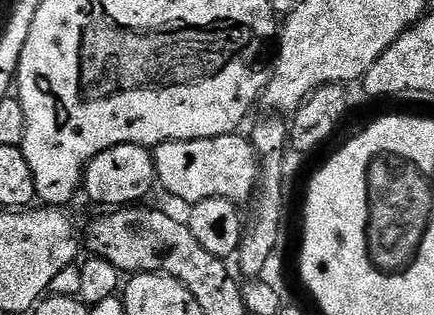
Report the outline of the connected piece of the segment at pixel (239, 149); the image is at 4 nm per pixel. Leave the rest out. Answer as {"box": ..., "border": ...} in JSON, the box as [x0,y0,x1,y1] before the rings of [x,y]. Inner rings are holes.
{"box":[152,132,259,204],"border":[[[235,132],[205,138],[204,140],[176,140],[175,142],[161,142],[153,147],[152,153],[156,164],[157,185],[163,186],[174,198],[179,198],[185,204],[193,204],[209,198],[223,198],[229,202],[245,204],[251,201],[256,187],[259,185],[259,154],[249,137],[241,138],[241,133]]]}

